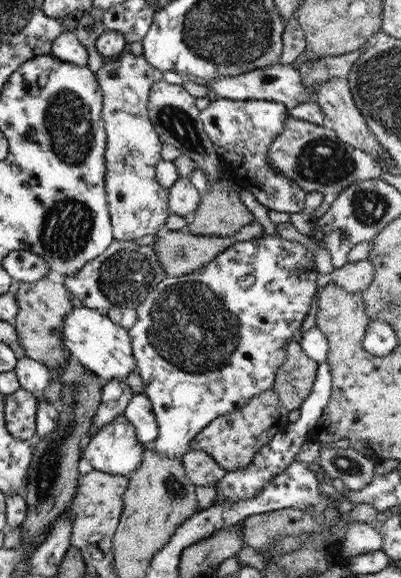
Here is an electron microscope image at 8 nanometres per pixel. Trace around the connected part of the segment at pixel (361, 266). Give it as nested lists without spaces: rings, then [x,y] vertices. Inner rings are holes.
[[[367,258],[358,262],[347,263],[331,272],[331,282],[341,285],[349,293],[361,294],[375,277],[375,267]]]

